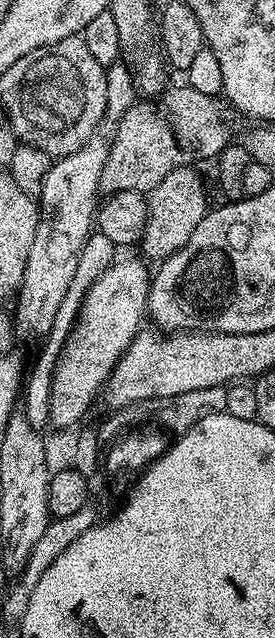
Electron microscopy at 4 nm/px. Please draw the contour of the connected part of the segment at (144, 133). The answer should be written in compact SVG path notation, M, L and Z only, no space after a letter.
M167 86L157 98L150 102L136 102L121 118L119 129L115 132L115 139L111 141L111 149L105 158L105 166L101 170L100 189L107 194L125 190L147 194L157 186L157 182L161 182L161 178L165 178L165 174L169 174L169 170L185 168L199 162L195 160L214 161L233 140L231 136L232 109L226 99L216 96L206 96L199 88Z

